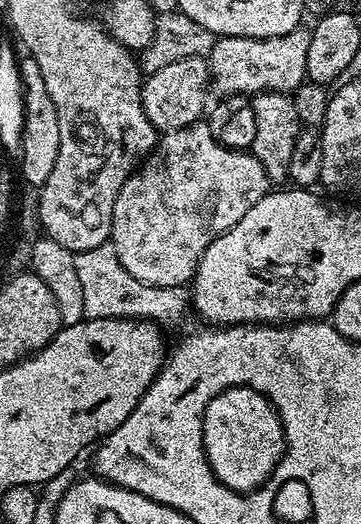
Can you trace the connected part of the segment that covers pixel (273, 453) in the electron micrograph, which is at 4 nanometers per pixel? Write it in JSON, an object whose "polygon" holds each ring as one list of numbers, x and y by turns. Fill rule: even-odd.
{"polygon":[[244,385,227,388,207,404,203,418,204,453,227,488,247,494,270,479,285,448,284,428,276,408,260,392]]}

